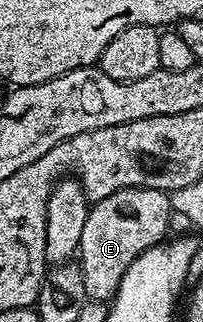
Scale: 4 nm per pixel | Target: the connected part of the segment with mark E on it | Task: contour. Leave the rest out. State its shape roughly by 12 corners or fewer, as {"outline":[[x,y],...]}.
{"outline":[[120,187],[90,204],[77,252],[88,299],[115,298],[168,238],[168,192]]}

